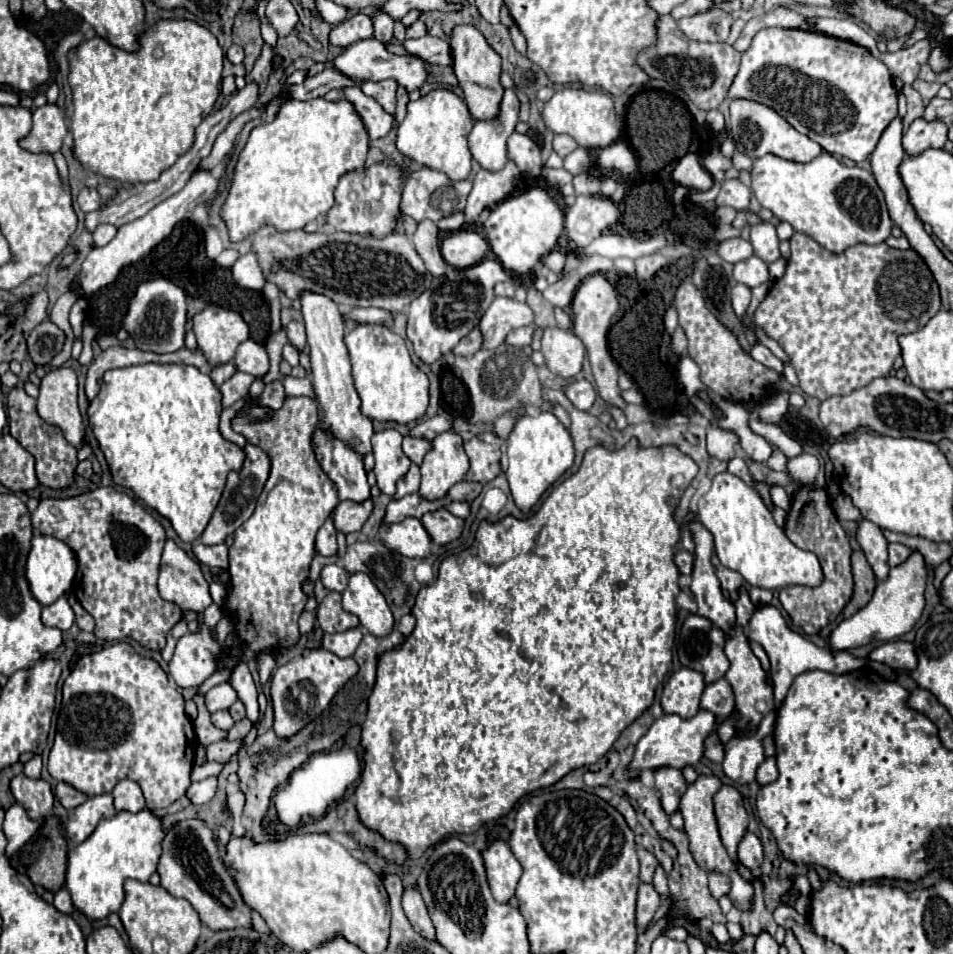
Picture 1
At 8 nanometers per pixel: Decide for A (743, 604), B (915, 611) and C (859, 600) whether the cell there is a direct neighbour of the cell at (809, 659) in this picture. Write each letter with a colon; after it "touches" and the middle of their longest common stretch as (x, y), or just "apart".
A: touches (750, 618)
B: touches (837, 651)
C: apart

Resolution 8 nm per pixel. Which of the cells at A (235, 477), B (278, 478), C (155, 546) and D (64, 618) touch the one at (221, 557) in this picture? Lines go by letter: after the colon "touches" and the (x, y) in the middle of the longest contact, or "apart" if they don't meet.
A: touches (209, 545)
B: touches (228, 568)
C: apart
D: apart

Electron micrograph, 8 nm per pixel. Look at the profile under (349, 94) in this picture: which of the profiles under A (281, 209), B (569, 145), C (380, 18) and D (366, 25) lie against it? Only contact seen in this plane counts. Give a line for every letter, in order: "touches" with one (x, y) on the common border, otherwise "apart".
A: touches (355, 110)
B: apart
C: apart
D: apart

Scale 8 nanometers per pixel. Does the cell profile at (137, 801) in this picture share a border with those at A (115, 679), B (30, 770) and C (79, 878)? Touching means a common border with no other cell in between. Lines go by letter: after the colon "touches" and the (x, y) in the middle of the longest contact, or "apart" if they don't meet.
A: touches (136, 783)
B: apart
C: touches (130, 811)

